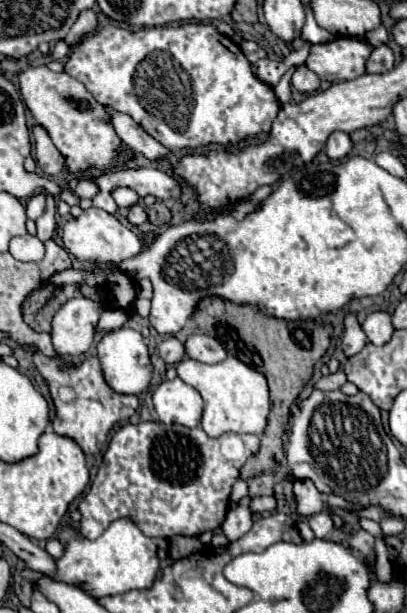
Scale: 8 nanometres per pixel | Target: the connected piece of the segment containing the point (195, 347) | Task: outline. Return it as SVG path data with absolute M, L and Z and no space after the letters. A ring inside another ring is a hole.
M192 333L184 343L186 355L200 363L220 363L226 359L226 349L214 339L204 333Z

